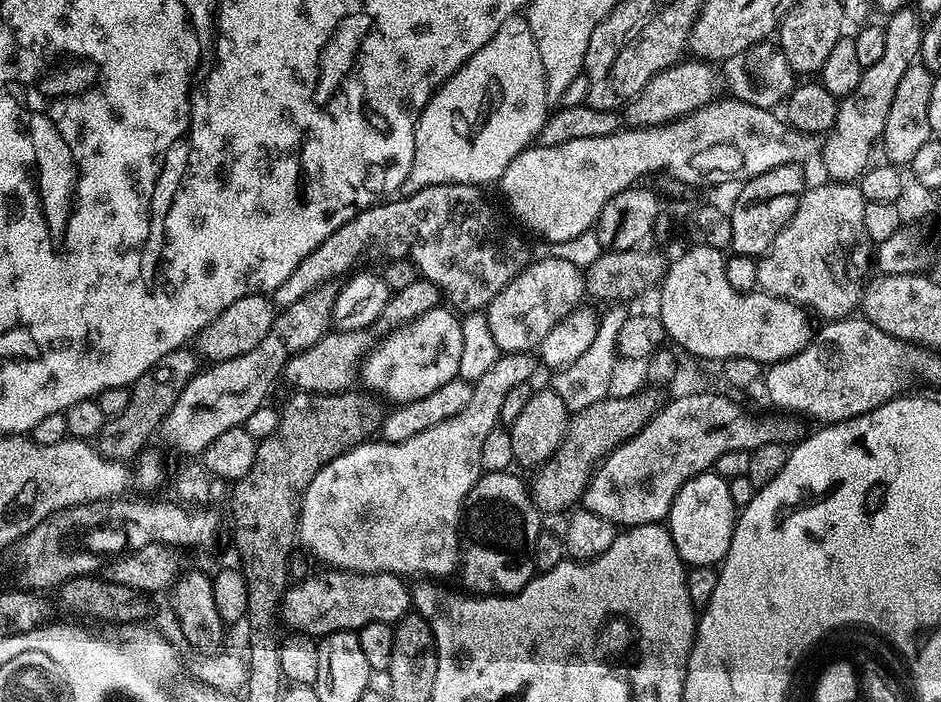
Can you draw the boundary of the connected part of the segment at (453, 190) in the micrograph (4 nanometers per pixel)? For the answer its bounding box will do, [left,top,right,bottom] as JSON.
[270,184,530,313]

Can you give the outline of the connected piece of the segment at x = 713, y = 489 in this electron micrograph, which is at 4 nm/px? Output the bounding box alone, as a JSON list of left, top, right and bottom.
[666,470,738,568]

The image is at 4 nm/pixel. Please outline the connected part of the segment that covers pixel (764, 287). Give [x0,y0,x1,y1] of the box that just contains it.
[756,183,866,322]

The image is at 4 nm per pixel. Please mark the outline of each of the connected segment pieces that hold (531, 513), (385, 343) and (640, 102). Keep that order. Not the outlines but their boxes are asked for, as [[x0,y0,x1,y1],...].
[[458,470,542,596],[359,306,462,406],[622,58,714,128]]

